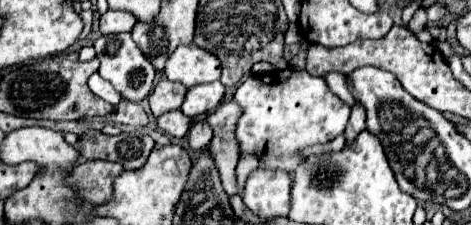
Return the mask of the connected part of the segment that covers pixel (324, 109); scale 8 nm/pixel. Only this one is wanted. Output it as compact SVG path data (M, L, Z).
M288 68L282 74L264 74L264 76L248 76L236 90L234 102L242 108L236 126L236 142L240 154L252 154L258 158L262 168L268 170L284 170L294 174L294 170L306 160L300 152L314 146L324 144L340 136L346 128L350 106L346 106L328 86L322 76L312 76L306 70L292 70Z

